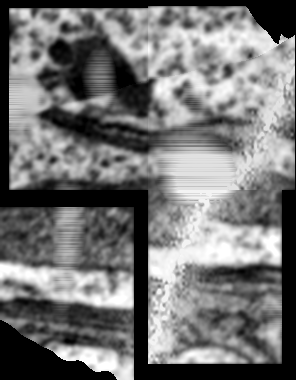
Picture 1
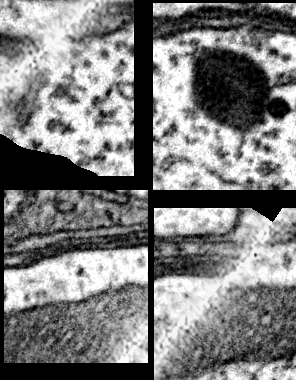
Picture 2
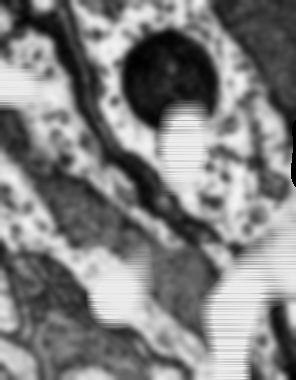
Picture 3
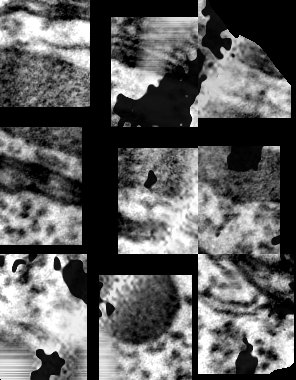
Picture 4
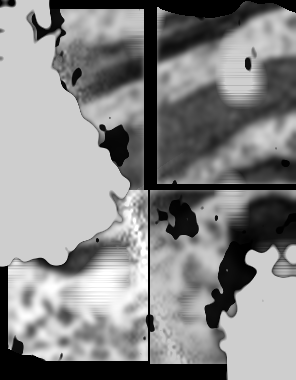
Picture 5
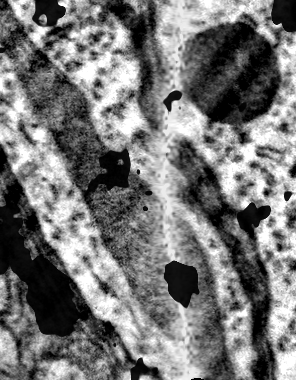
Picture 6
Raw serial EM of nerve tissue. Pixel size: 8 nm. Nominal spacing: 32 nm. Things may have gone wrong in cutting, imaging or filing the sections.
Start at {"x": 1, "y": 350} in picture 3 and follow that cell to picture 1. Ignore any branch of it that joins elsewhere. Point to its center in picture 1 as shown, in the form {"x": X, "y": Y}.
{"x": 199, "y": 359}

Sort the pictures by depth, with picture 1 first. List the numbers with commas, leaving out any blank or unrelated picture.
1, 2, 5, 4, 6, 3

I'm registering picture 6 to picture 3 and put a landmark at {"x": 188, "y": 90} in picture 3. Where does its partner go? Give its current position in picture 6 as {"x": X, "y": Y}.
{"x": 248, "y": 85}

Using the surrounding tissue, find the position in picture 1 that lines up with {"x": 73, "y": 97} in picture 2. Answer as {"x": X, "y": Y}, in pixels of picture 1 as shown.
{"x": 265, "y": 72}

